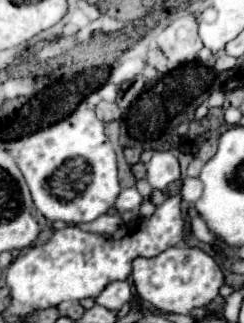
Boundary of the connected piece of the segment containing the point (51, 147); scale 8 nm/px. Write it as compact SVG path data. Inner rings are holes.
M77 109L67 119L39 131L39 133L25 137L19 157L17 157L17 165L29 185L37 211L41 215L45 215L45 219L49 219L49 221L65 221L65 223L93 221L115 205L115 199L121 191L121 185L117 179L115 151L103 131L103 123L89 109Z

